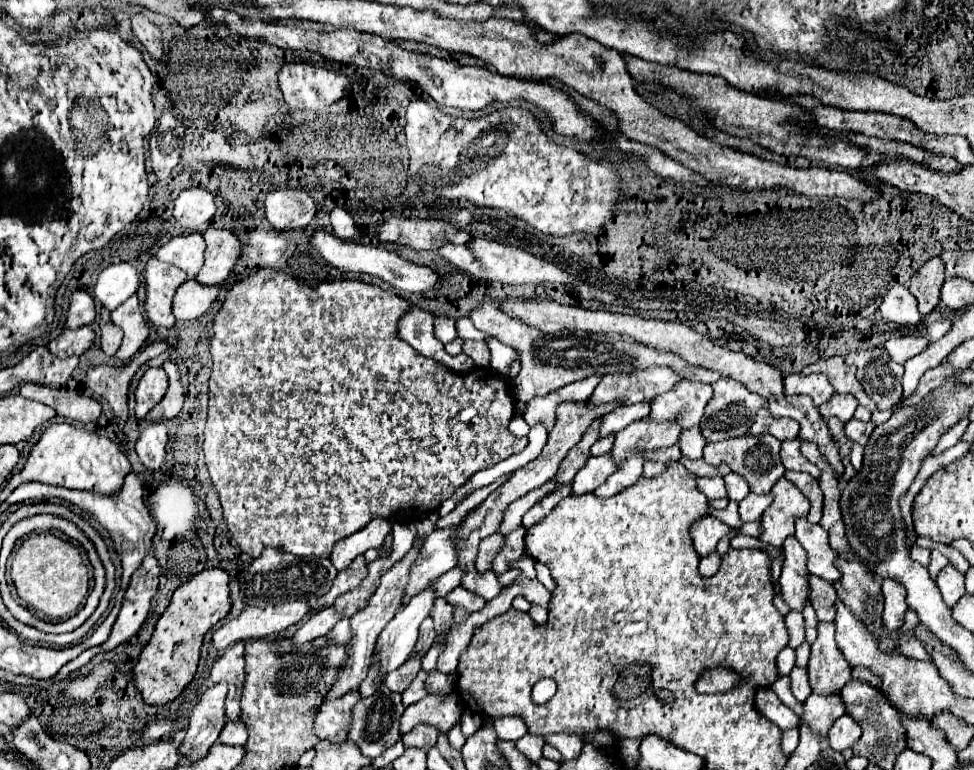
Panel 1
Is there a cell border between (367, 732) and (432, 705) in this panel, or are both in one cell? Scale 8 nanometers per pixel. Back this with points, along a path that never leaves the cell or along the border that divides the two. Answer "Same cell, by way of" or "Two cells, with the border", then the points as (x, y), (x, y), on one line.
Two cells, with the border (401, 735), (399, 731), (399, 727), (401, 724), (400, 718), (404, 713), (405, 707)

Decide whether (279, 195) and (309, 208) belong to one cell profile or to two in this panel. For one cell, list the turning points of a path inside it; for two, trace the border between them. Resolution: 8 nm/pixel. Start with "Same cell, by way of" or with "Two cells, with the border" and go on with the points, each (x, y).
Same cell, by way of (308, 208)

